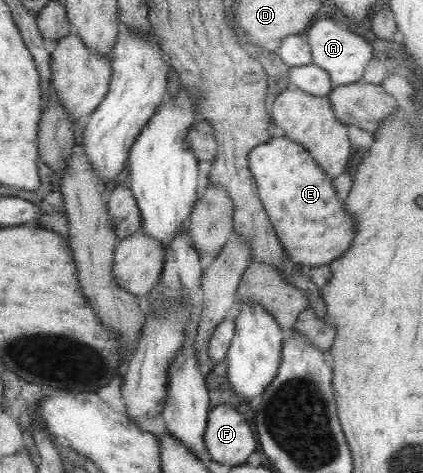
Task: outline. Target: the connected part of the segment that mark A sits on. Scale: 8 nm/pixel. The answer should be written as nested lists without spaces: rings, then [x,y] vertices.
[[[316,20],[303,34],[309,46],[310,63],[328,73],[333,87],[352,84],[359,80],[372,54],[371,46],[368,46],[364,38],[333,20]]]

